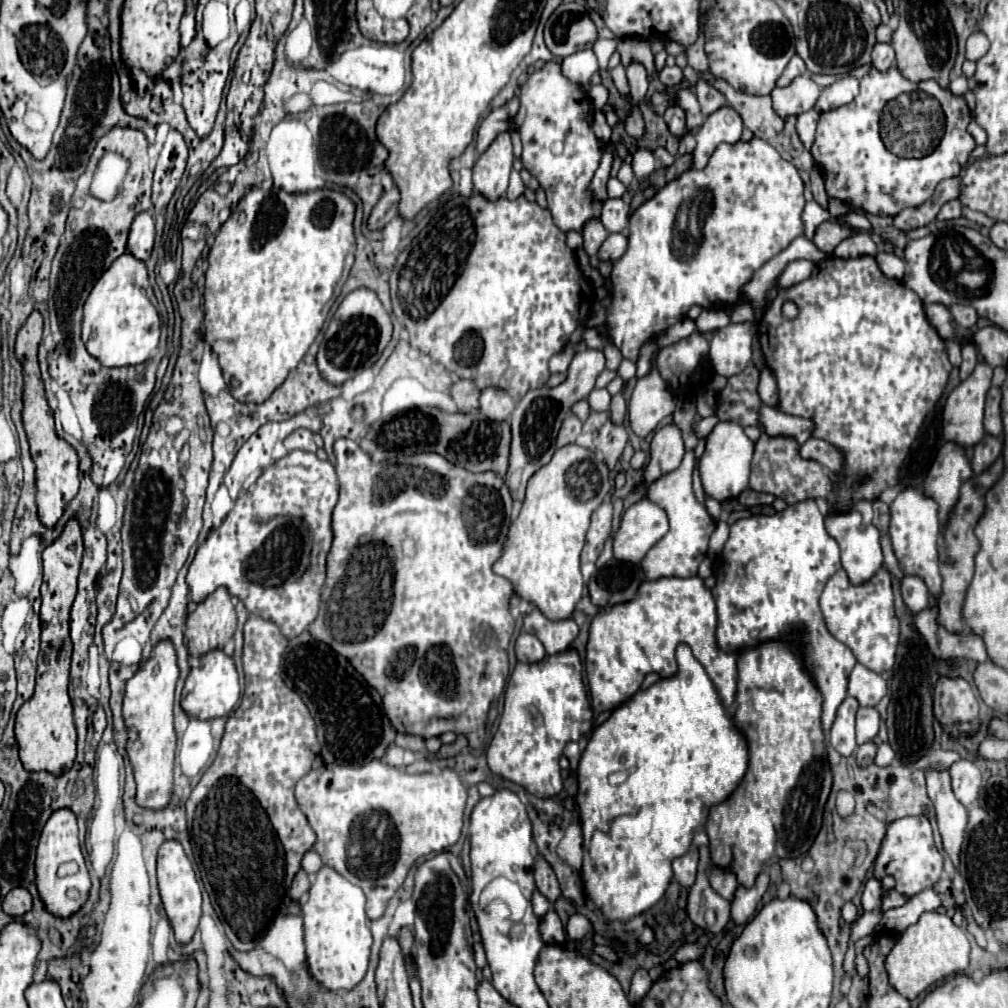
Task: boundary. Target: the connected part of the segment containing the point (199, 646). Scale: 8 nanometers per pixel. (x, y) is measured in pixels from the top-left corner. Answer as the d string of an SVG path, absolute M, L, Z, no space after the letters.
M220 586L206 596L186 620L186 640L190 654L206 654L208 650L222 648L236 630L236 610L230 592Z

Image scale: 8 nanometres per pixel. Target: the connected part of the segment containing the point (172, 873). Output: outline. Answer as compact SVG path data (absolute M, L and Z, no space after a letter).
M166 840L158 850L158 888L160 888L164 910L176 932L176 940L182 944L190 942L198 928L198 920L200 920L202 890L196 880L196 872L178 840Z

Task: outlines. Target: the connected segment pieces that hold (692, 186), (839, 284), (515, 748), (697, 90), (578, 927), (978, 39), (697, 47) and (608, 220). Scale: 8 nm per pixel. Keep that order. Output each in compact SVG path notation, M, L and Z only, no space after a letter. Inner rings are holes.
M752 138L750 142L740 140L736 144L720 144L710 156L706 168L698 170L691 167L634 210L628 226L628 250L624 258L614 262L610 274L614 298L606 310L608 334L616 348L620 348L622 356L636 360L638 348L648 338L654 338L668 326L684 320L694 304L702 308L736 304L740 298L738 290L750 280L752 272L804 232L800 214L806 200L802 192L804 184L798 170L768 142Z
M828 256L814 266L808 280L778 292L758 324L758 338L766 366L778 384L778 408L784 414L798 414L812 420L812 436L826 440L844 456L842 470L830 476L836 490L828 514L850 512L862 500L876 502L886 488L894 488L900 466L908 458L912 442L928 412L940 400L952 372L946 344L928 322L918 294L908 290L900 280L886 278L874 256L848 260ZM786 300L794 300L800 310L794 320L784 320L780 314Z
M566 650L564 654L546 656L544 662L538 664L522 664L518 662L504 694L504 710L500 716L498 730L486 750L488 766L494 774L524 786L536 798L552 798L563 790L563 779L558 760L568 740L578 740L592 726L592 710L588 708L584 682L582 682L582 664L580 656L574 650Z
M698 80L698 82L694 84L694 94L696 94L698 102L700 102L700 108L702 108L702 114L704 114L704 116L716 112L720 106L726 104L724 96L722 96L716 88L708 86L704 80Z
M576 913L569 918L566 931L571 940L580 940L592 931L592 925L585 916Z
M974 32L968 42L966 42L966 58L968 60L978 60L986 54L988 50L988 42L986 42L986 36L980 36L980 32Z
M702 30L698 34L698 40L692 46L688 46L686 56L688 56L688 64L696 72L704 72L708 68L708 58L706 58L706 52L704 52L704 34L702 34Z
M622 198L616 200L604 200L604 210L600 216L600 222L608 232L622 232L628 226L628 214L630 208Z

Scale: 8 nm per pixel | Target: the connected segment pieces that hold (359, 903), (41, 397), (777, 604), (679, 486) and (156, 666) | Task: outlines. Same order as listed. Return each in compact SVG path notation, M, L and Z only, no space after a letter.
M322 866L310 886L310 898L302 906L306 960L314 980L328 990L352 990L364 976L370 958L372 934L366 916L366 896L334 868Z
M34 310L28 318L28 322L20 328L18 338L16 338L16 356L24 366L24 410L22 410L22 420L24 420L24 428L28 434L28 442L30 442L30 454L34 458L36 464L36 504L38 504L38 516L42 520L44 526L52 528L66 504L76 496L78 492L78 466L80 466L80 458L76 454L76 450L56 434L54 430L54 416L52 410L48 406L46 394L44 394L44 382L40 376L40 368L38 368L38 346L42 340L42 314L38 310Z
M804 500L788 506L774 516L750 516L734 522L730 526L730 538L724 544L722 556L714 568L716 586L712 588L718 612L718 626L716 626L716 640L720 650L732 652L740 646L756 646L764 640L788 640L800 642L802 656L806 670L814 676L818 690L824 696L824 710L822 710L822 728L830 732L836 710L848 696L848 676L856 664L856 658L848 646L838 642L828 630L818 606L820 594L836 572L840 570L840 548L836 540L824 528L824 516L820 514L814 500Z
M688 450L684 454L682 464L674 472L656 480L652 486L652 498L658 498L658 494L664 494L664 498L660 498L658 502L664 504L664 510L670 520L670 530L660 542L656 542L656 546L648 550L648 554L642 560L642 570L648 580L696 576L700 562L704 560L704 554L708 550L708 540L716 528L716 522L708 514L706 506L700 504L694 496L692 470L694 470L694 452Z
M162 638L152 648L150 658L140 670L126 682L124 696L124 720L128 726L128 756L136 776L136 802L146 808L164 808L172 794L172 766L176 750L174 732L174 688L178 680L176 648L170 638Z

